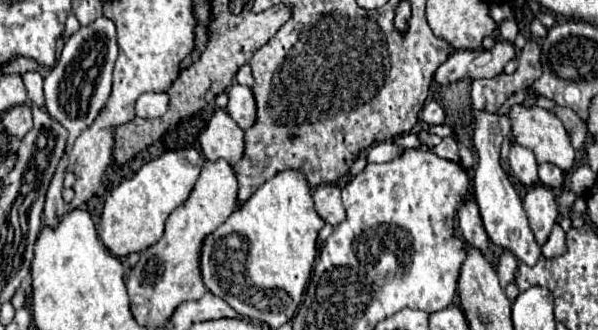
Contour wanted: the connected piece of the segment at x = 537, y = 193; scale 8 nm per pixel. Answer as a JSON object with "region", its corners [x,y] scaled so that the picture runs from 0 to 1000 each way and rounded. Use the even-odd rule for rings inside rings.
{"region":[[[896,561],[883,573],[876,597],[876,633],[886,664],[886,694],[900,742],[910,742],[920,718],[920,700],[933,664],[930,585],[910,561]]]}

